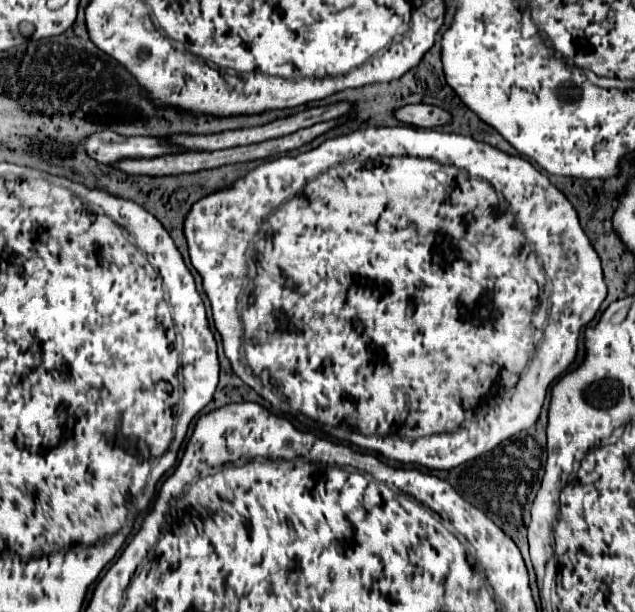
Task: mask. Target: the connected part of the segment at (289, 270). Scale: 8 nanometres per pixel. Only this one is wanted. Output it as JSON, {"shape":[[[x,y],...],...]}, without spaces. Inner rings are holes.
{"shape":[[[396,125],[396,127],[384,127],[384,129],[368,127],[368,129],[352,131],[348,135],[328,139],[320,147],[310,149],[302,155],[296,155],[296,157],[284,155],[284,157],[260,163],[256,169],[248,171],[242,179],[234,181],[228,189],[214,191],[202,197],[200,201],[196,201],[184,219],[184,235],[188,241],[190,263],[200,273],[202,287],[210,299],[214,325],[222,338],[224,353],[230,359],[234,373],[248,387],[252,387],[260,397],[264,397],[274,409],[284,411],[284,407],[276,407],[274,393],[280,393],[280,401],[284,401],[286,407],[296,409],[304,417],[318,421],[326,427],[336,425],[328,429],[338,440],[350,440],[350,443],[358,445],[360,449],[376,451],[386,459],[394,459],[400,463],[414,463],[428,469],[438,469],[438,471],[448,471],[470,459],[476,459],[482,453],[492,451],[504,439],[510,439],[512,435],[532,427],[538,421],[540,409],[546,397],[546,389],[556,377],[566,373],[566,369],[574,363],[578,353],[580,331],[588,323],[592,323],[602,301],[606,299],[606,283],[602,277],[600,259],[590,239],[586,237],[584,229],[580,227],[576,209],[566,199],[566,195],[550,183],[546,175],[534,169],[534,165],[528,159],[518,155],[508,155],[488,143],[474,141],[464,135],[416,129],[408,125]],[[244,273],[246,273],[246,279],[254,283],[254,291],[250,293],[246,307],[238,315],[238,295],[240,295],[240,285],[244,283]]]}

